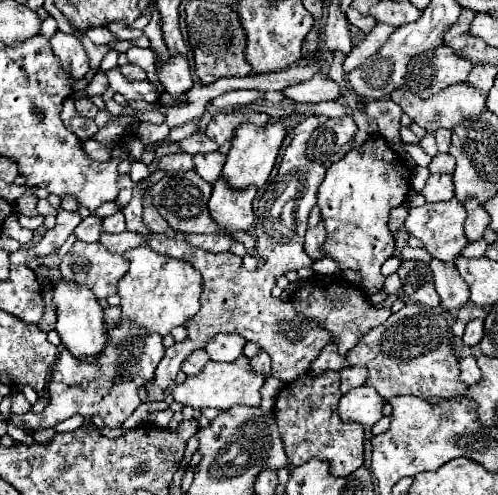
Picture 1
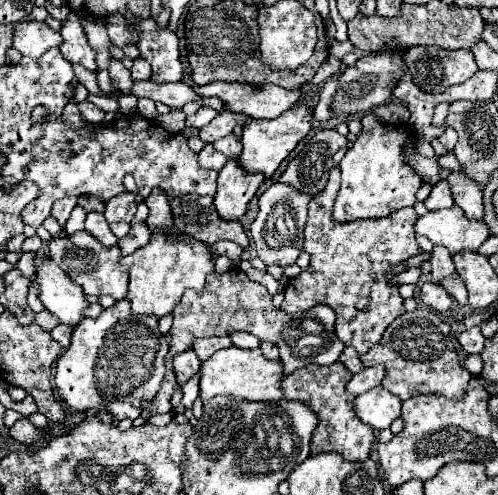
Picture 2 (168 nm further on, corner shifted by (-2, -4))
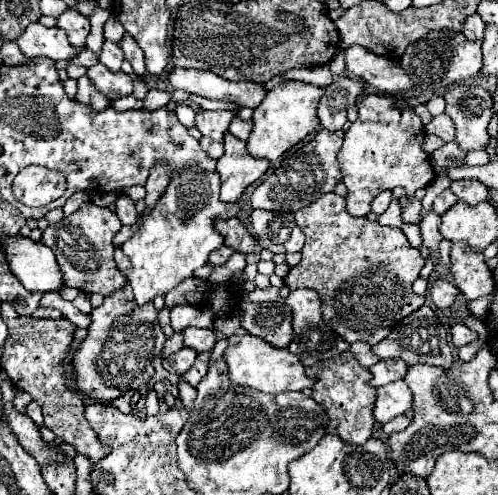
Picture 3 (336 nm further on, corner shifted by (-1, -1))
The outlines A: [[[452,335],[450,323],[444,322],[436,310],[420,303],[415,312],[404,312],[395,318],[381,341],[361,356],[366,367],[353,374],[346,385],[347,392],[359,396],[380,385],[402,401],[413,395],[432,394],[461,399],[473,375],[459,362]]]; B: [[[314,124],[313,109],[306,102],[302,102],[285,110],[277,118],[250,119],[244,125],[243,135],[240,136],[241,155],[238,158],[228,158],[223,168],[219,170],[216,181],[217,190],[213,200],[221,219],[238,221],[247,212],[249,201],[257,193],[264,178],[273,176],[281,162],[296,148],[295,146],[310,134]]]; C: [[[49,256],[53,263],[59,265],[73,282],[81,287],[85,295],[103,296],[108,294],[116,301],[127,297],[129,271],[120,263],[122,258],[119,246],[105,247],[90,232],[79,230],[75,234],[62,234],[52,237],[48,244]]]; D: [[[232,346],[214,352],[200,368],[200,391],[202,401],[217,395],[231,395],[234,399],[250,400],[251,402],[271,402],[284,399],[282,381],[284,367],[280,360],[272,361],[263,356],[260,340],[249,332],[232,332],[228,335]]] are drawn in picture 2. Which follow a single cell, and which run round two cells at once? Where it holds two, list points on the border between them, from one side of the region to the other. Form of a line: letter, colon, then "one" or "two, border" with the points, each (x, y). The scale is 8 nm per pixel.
A: two, border (366, 367), (370, 364), (381, 364), (384, 367), (385, 375), (380, 385)
B: two, border (238, 158), (237, 161), (246, 171), (259, 171), (265, 177)
C: one
D: two, border (232, 345), (234, 344), (242, 348), (259, 348)

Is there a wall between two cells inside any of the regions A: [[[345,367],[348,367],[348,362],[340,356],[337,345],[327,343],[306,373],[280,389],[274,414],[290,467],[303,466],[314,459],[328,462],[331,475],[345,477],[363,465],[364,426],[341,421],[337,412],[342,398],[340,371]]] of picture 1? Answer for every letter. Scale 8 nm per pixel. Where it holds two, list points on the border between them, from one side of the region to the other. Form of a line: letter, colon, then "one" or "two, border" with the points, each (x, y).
A: two, border (339, 371), (326, 369), (318, 374), (306, 373)

